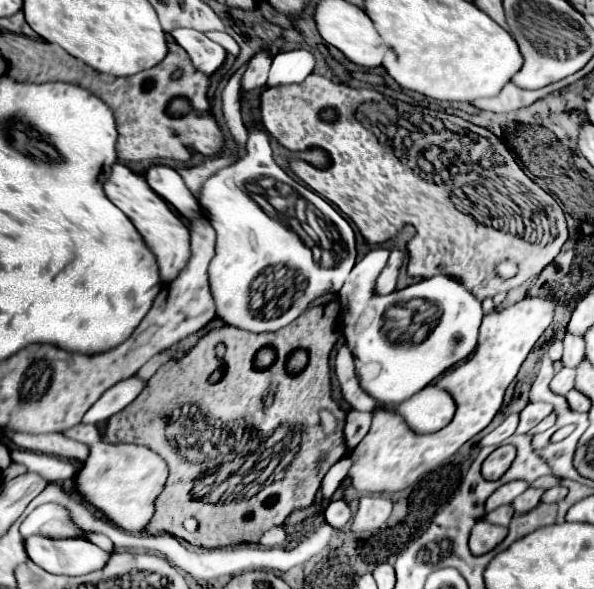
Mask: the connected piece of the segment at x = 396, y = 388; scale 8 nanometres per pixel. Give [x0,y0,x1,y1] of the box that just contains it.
[340,247,482,405]

